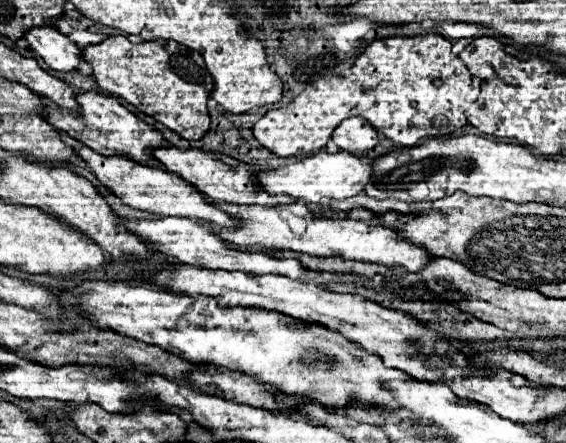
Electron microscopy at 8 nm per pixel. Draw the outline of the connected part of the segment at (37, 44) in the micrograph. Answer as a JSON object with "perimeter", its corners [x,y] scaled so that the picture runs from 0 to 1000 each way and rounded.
{"perimeter":[[[58,61],[41,88],[97,160],[129,160],[143,138],[143,111],[97,61]]]}

